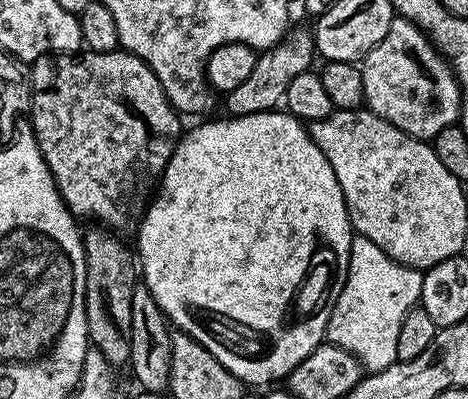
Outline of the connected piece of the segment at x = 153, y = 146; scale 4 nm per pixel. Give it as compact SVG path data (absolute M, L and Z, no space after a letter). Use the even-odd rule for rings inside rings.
M83 49L78 53L42 55L30 64L29 70L31 72L31 109L29 112L31 123L29 123L29 127L35 133L37 145L45 157L45 165L49 165L65 205L70 209L72 215L80 220L95 219L91 221L116 233L124 233L123 231L129 230L130 227L131 230L138 228L143 212L147 210L148 202L152 198L153 188L160 182L163 171L167 168L169 157L181 138L180 116L165 97L165 89L161 89L161 81L157 81L153 69L149 69L149 65L145 65L145 61L141 61L135 55L130 55L129 52L122 49L109 53L97 53Z

